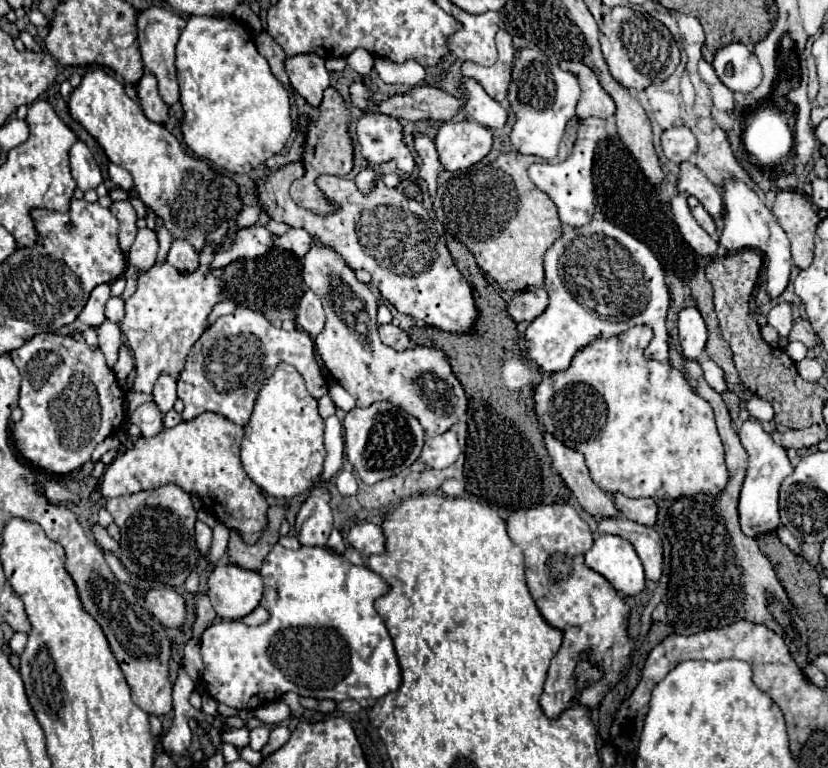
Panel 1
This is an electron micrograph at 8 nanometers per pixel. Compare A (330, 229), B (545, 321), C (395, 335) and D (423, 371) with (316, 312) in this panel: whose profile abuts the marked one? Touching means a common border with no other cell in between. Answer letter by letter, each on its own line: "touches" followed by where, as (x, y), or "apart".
A: apart
B: apart
C: apart
D: touches (322, 307)

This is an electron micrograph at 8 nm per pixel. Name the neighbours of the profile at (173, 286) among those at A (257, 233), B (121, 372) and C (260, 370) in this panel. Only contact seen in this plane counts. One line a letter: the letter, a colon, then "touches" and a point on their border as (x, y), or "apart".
A: touches (216, 267)
B: touches (131, 354)
C: touches (190, 350)

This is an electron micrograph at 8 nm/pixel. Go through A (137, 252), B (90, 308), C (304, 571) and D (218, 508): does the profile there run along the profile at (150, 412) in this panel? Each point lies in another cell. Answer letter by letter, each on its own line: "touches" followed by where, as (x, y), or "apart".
A: apart
B: apart
C: apart
D: touches (153, 435)

